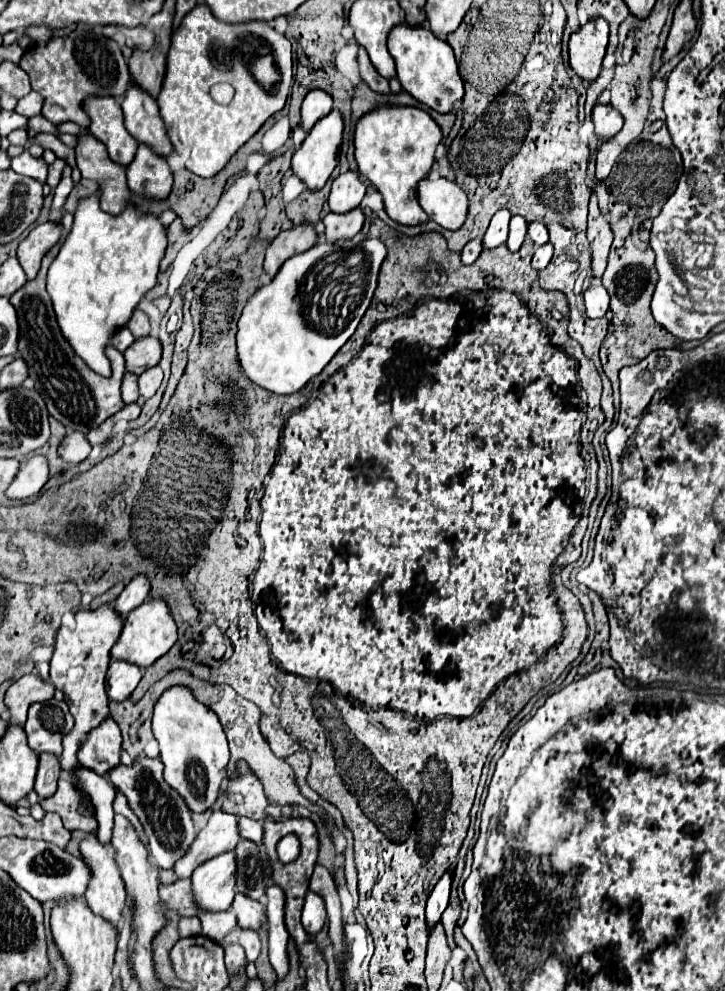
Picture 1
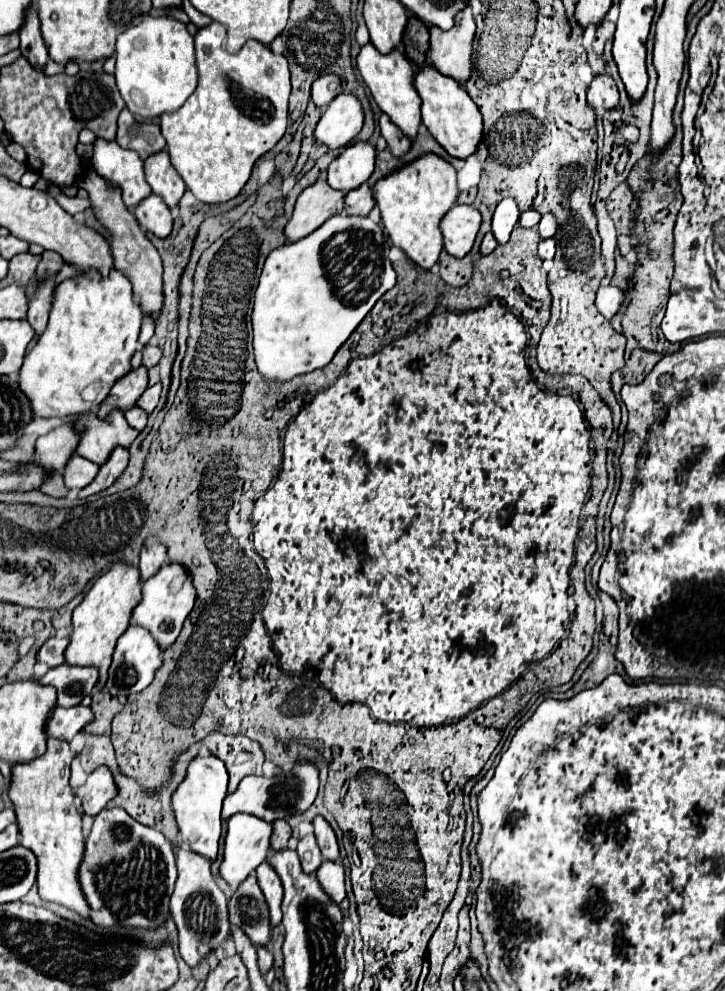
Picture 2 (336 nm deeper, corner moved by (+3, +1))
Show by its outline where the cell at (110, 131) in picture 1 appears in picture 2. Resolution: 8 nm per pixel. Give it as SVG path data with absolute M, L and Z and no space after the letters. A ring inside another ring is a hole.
M101 137L93 143L93 169L117 183L123 191L123 203L133 209L141 199L151 193L145 181L143 161L135 151L119 147L115 141L105 141Z

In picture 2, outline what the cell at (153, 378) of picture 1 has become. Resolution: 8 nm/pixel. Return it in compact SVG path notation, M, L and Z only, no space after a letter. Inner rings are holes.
M155 383L153 387L147 387L147 391L139 397L137 405L139 405L143 411L151 413L151 411L155 409L157 401L159 401L159 395L161 395L161 383Z

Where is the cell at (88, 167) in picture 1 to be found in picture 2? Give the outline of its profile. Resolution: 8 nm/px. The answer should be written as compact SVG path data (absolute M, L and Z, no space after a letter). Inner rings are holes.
M87 171L81 175L81 179L77 179L77 185L87 189L89 193L89 201L91 201L91 209L97 217L97 221L111 233L111 255L115 261L115 267L125 271L125 275L131 279L133 283L133 291L137 295L137 301L141 303L143 313L153 313L157 315L161 309L161 257L157 255L157 249L153 247L153 243L147 239L145 231L141 229L141 225L137 223L135 215L125 207L125 203L121 203L121 191L117 191L117 187L109 187L109 183L105 183L105 179L101 179L101 175L97 175L95 171Z

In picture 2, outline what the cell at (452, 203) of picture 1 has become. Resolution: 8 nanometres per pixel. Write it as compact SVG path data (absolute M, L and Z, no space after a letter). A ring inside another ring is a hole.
M459 205L449 209L441 219L441 233L445 251L453 257L463 257L471 251L475 235L481 225L481 213L473 205Z

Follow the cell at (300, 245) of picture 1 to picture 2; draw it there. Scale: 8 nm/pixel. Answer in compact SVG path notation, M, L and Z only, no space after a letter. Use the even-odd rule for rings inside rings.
M317 181L315 185L307 187L297 203L293 217L285 225L287 243L299 241L319 229L329 217L343 211L343 195L341 191L331 189L325 181Z

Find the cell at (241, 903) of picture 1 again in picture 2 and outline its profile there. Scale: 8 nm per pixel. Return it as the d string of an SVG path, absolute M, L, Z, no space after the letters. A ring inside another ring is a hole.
M259 947L257 949L257 955L259 955L259 969L265 975L267 969L273 965L273 953L271 953L269 947Z

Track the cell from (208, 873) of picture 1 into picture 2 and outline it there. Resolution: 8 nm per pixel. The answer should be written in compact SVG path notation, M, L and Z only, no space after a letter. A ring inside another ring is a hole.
M237 813L227 821L227 835L225 835L225 849L223 849L223 861L219 865L221 877L227 881L227 885L235 891L239 883L265 861L269 851L269 837L273 827L265 823L263 819L247 813Z

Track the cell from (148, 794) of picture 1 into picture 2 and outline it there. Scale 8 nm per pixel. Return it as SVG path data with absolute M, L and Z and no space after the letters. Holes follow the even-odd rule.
M173 845L173 851L177 857L179 877L171 897L171 917L179 931L179 953L189 963L189 967L195 967L199 959L207 955L211 949L219 947L229 933L227 897L215 885L215 879L209 869L209 859L195 855L193 851L185 851L181 845Z

